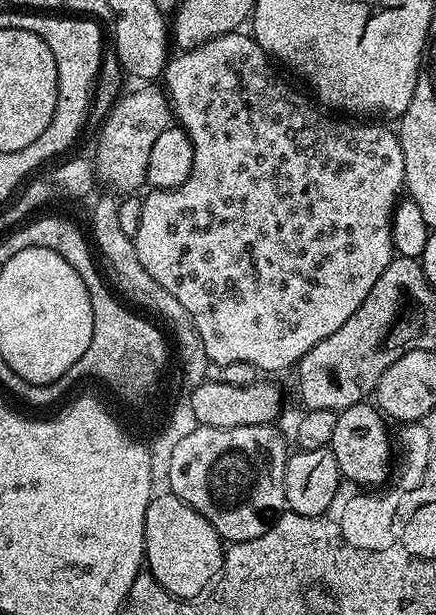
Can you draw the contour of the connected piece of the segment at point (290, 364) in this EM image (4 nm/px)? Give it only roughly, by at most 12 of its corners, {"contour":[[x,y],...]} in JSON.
{"contour":[[244,32],[169,57],[192,141],[142,268],[209,363],[291,371],[394,257],[402,144]]}

